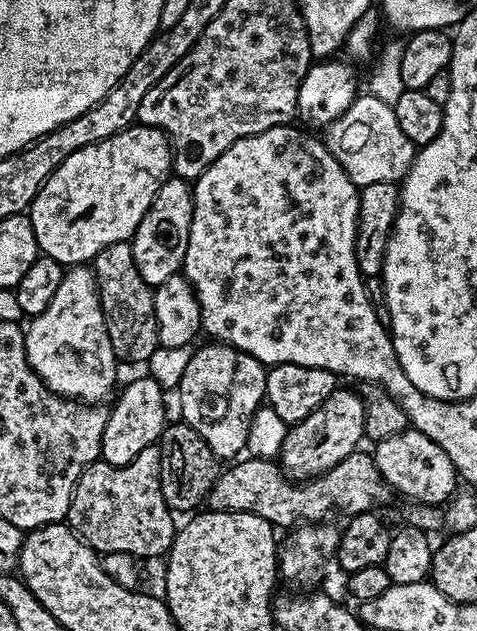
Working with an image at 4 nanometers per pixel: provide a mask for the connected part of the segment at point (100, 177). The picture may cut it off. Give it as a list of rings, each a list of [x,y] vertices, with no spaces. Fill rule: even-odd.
[[[138,124],[117,136],[109,136],[109,140],[73,152],[73,156],[69,156],[69,160],[65,160],[49,180],[45,180],[41,192],[37,192],[31,202],[29,215],[40,251],[70,268],[90,263],[103,249],[131,239],[145,212],[149,212],[161,184],[172,177],[172,157],[171,140],[162,130]]]

